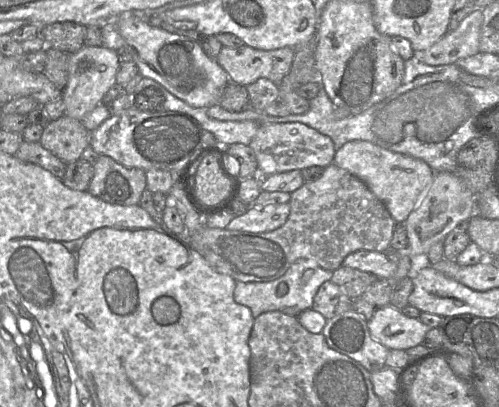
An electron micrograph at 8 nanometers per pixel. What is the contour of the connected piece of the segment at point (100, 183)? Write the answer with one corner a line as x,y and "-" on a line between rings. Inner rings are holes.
100,155
94,163
94,176
88,192
112,204
137,205
146,189
146,171
140,168
128,168
106,155

